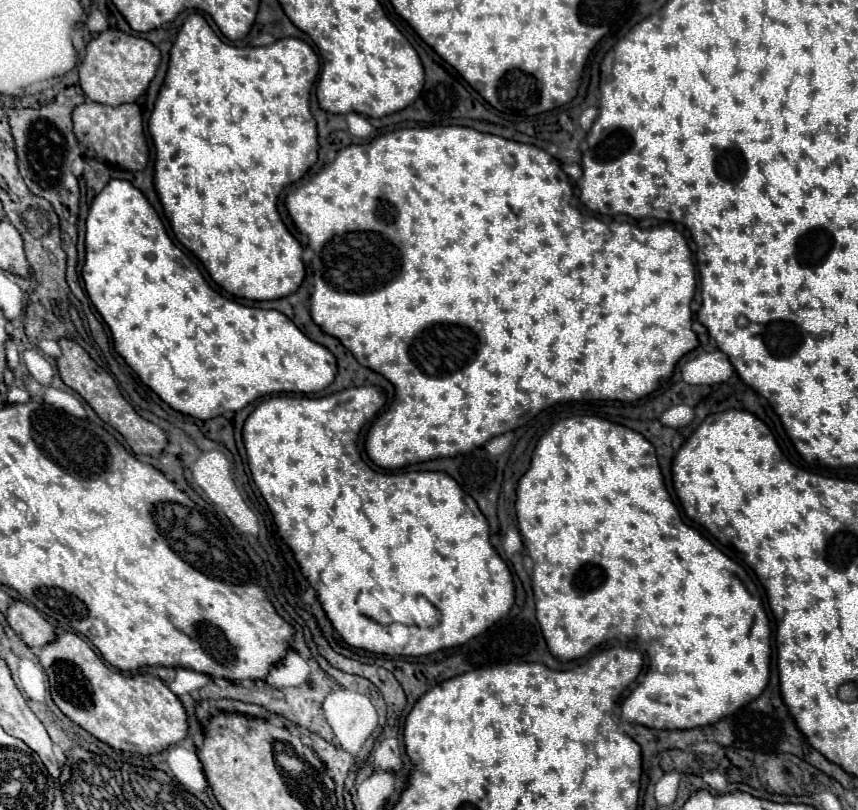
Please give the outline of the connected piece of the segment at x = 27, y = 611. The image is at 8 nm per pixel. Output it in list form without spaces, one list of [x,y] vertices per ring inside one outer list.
[[[14,600],[6,612],[6,620],[30,648],[38,650],[56,640],[56,628],[26,602]]]

